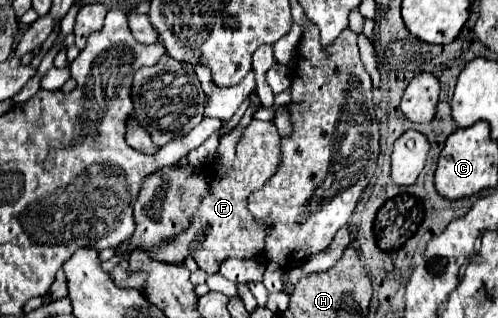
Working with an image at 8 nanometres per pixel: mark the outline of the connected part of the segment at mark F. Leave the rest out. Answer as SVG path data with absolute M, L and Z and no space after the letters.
M252 121L244 129L236 145L234 163L230 167L222 167L218 161L210 165L208 193L200 199L200 209L190 219L188 229L178 233L170 243L142 251L146 251L156 261L172 263L172 265L182 265L188 257L192 257L196 265L204 269L208 275L218 273L220 265L226 259L254 259L262 255L264 239L272 223L258 221L248 211L248 197L252 191L262 189L264 183L278 171L278 167L280 167L280 135L274 123Z

